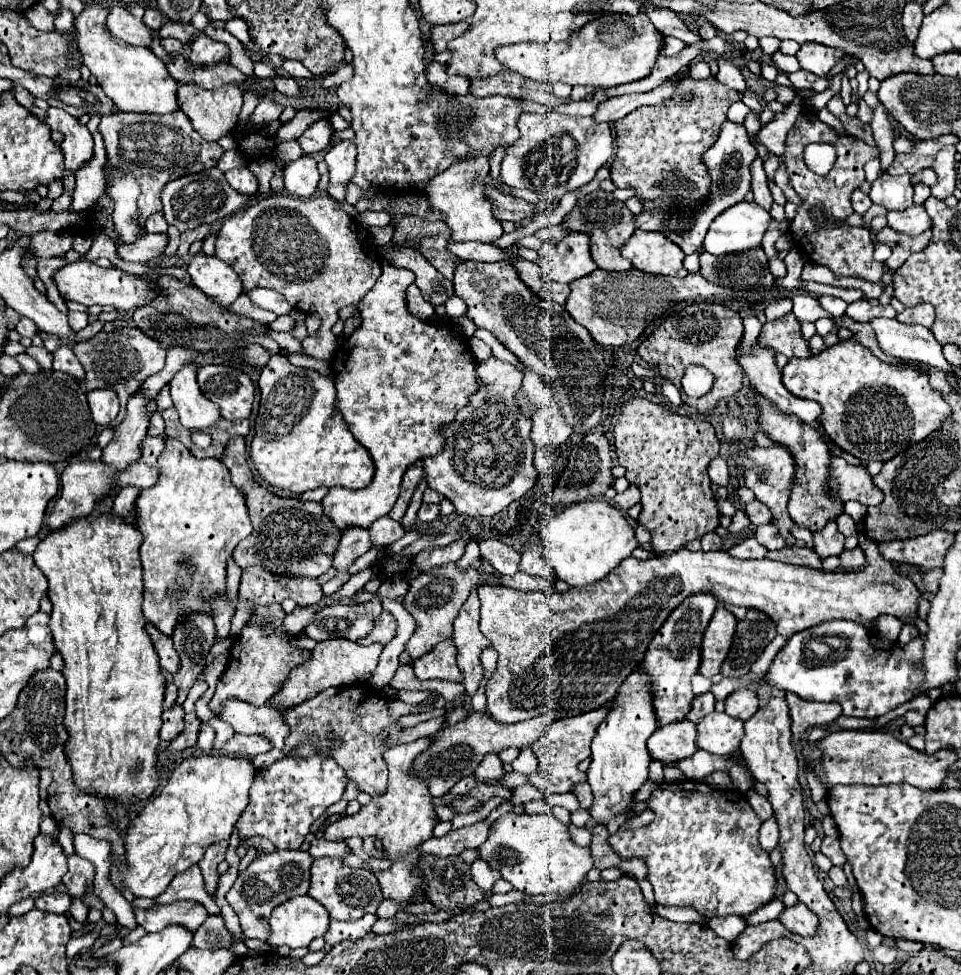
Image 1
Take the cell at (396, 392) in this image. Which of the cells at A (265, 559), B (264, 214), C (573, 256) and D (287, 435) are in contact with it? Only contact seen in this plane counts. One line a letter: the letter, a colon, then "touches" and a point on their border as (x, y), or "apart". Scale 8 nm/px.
A: touches (329, 517)
B: touches (373, 285)
C: apart
D: touches (356, 439)

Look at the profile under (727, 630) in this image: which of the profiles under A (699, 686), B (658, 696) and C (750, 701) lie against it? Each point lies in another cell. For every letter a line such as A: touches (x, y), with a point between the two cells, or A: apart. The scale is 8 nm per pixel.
A: touches (704, 675)
B: touches (703, 635)
C: apart

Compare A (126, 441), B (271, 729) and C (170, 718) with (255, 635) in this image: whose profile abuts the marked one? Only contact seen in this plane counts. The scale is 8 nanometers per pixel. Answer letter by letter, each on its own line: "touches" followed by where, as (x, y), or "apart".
A: apart
B: touches (241, 700)
C: apart

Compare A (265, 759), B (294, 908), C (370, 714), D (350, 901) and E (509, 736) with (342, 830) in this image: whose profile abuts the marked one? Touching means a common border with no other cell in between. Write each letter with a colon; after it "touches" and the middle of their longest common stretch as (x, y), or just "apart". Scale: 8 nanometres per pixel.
A: apart
B: apart
C: touches (387, 765)
D: touches (379, 886)
E: touches (417, 777)

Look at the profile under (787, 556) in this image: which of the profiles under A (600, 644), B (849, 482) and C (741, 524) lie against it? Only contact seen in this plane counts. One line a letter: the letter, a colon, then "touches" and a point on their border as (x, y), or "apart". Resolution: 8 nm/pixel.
A: touches (792, 563)
B: apart
C: apart

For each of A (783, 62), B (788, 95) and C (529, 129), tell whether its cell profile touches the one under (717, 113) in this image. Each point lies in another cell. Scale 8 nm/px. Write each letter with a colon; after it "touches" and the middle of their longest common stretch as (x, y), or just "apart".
A: apart
B: apart
C: touches (613, 143)

